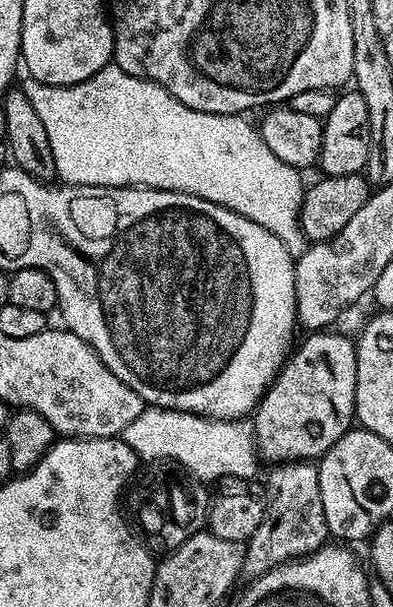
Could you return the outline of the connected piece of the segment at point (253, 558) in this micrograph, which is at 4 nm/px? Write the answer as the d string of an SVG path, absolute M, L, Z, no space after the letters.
M309 460L278 462L264 479L266 509L260 526L245 541L246 557L242 560L242 576L253 578L289 560L309 556L327 543L330 531L324 518L324 502L320 502L320 478L317 463Z

